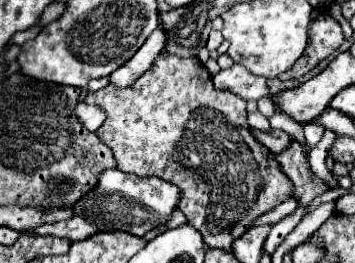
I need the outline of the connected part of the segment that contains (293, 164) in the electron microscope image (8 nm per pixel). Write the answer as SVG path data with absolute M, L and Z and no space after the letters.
M293 141L293 145L289 145L285 151L277 153L275 161L281 165L281 171L295 185L295 191L291 197L297 199L297 205L305 207L315 197L323 195L329 189L329 185L311 171L309 161L307 161L307 153L299 141Z

